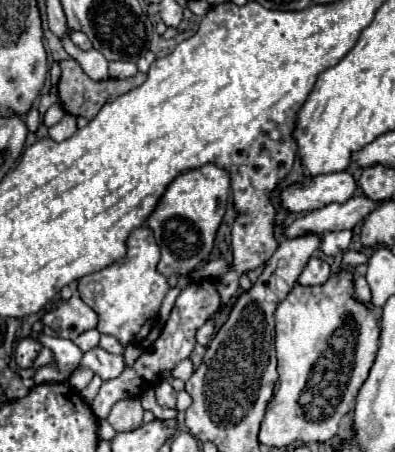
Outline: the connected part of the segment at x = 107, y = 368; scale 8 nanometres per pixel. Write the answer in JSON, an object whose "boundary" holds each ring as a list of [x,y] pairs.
{"boundary":[[[93,348],[83,356],[81,366],[91,368],[103,380],[113,380],[113,378],[121,376],[125,364],[123,364],[123,356],[115,356],[115,354],[101,350],[101,348]]]}

